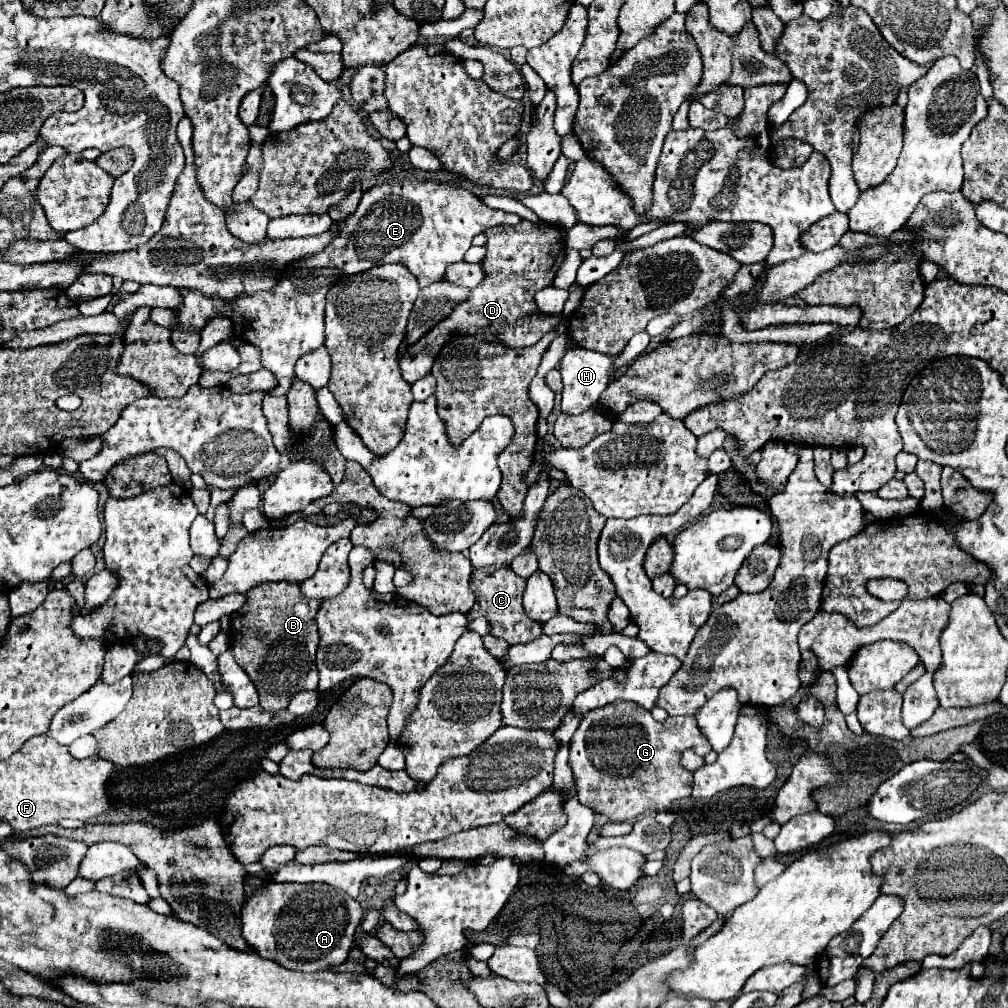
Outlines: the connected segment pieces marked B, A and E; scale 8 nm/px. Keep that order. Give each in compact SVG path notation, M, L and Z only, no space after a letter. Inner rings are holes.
M262 583L246 593L248 601L232 613L232 631L230 631L230 645L234 651L236 663L248 673L252 679L258 695L260 707L264 711L278 713L288 707L292 695L300 691L314 691L318 685L318 671L316 671L316 649L318 649L318 627L316 627L316 611L320 607L320 599L308 599L300 595L298 583Z
M266 883L258 887L242 907L242 937L254 951L264 957L280 963L286 969L294 971L322 971L328 965L340 965L346 961L350 947L354 945L354 933L362 919L362 907L356 899L338 891L334 887L314 883L314 885L296 885L296 883Z
M388 179L386 183L382 183L378 187L372 187L370 191L366 191L362 195L356 213L348 221L338 223L338 237L326 247L326 251L322 251L320 255L296 261L290 267L290 271L282 277L278 287L274 287L270 291L258 291L254 295L236 297L230 303L224 303L218 297L204 297L200 291L180 289L180 293L184 297L184 303L178 309L180 329L202 329L212 315L230 317L234 321L234 337L240 339L240 335L242 335L244 341L260 347L262 365L276 375L278 387L272 389L270 393L286 395L290 385L292 385L296 359L304 357L312 351L318 351L324 345L326 291L332 285L336 285L336 281L340 281L342 277L348 277L348 275L368 271L376 265L402 263L404 267L408 267L414 273L414 277L418 279L418 285L424 289L424 287L428 287L436 281L442 281L444 271L446 271L448 265L464 259L464 253L470 249L472 239L478 233L486 231L488 227L516 225L520 221L522 219L516 213L490 209L472 191L468 191L460 185L448 185L448 183L436 183L436 181L418 181L418 179Z

